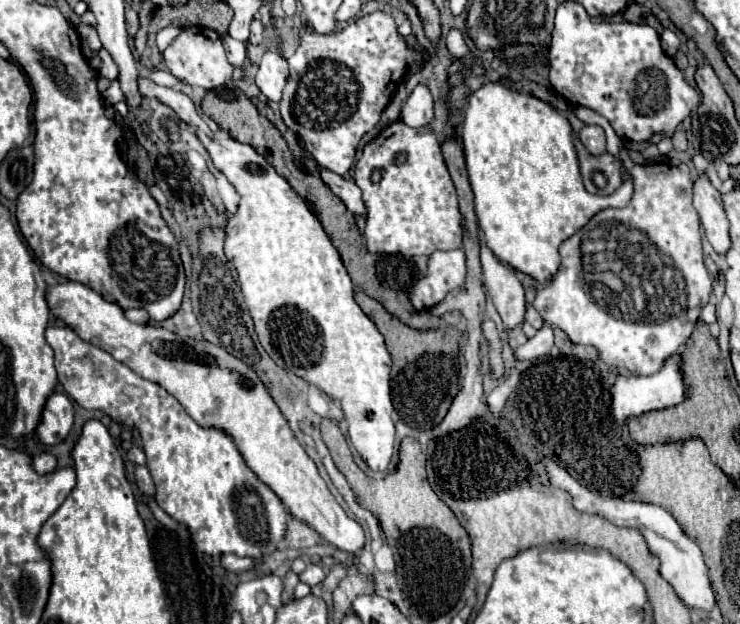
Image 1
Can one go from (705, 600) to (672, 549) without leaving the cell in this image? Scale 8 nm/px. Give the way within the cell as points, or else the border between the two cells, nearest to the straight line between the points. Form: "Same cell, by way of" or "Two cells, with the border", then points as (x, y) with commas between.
Same cell, by way of (686, 575)

